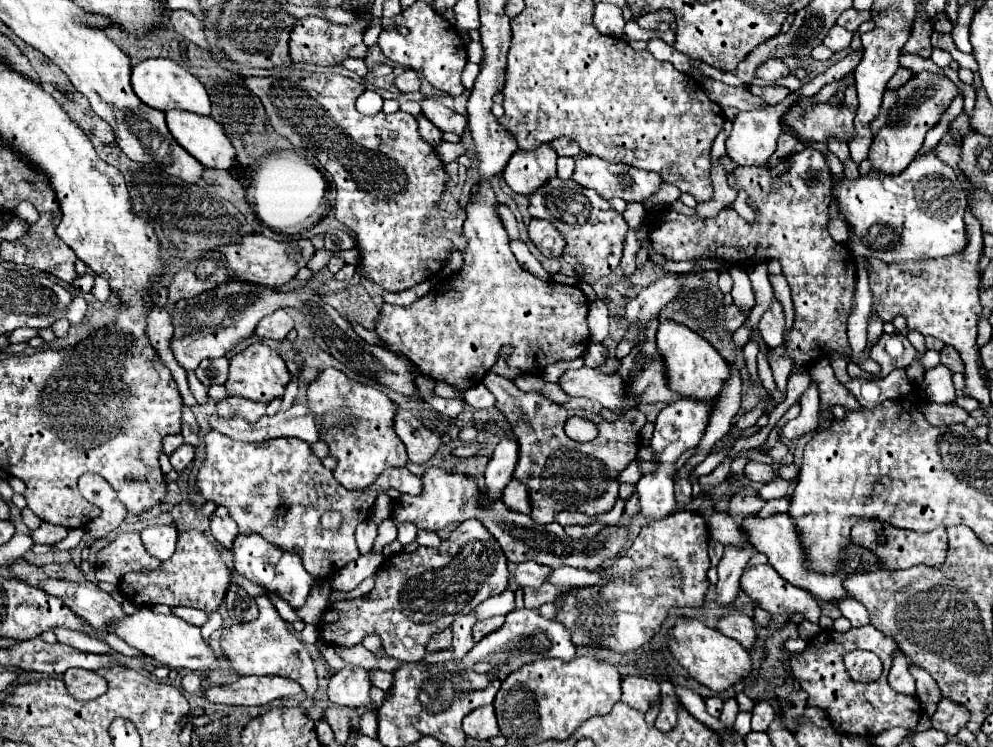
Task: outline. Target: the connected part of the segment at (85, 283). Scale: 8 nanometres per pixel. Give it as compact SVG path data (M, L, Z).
M86 273L86 275L82 275L82 277L78 277L74 283L72 283L72 287L76 289L76 291L80 291L80 293L90 293L90 289L92 289L92 285L94 285L94 273Z

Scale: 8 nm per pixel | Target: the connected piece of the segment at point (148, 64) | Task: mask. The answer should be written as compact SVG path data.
M146 59L138 63L132 69L132 87L142 103L150 105L152 109L164 113L170 109L182 109L198 115L210 115L210 99L204 85L192 73L188 73L184 67L170 59Z

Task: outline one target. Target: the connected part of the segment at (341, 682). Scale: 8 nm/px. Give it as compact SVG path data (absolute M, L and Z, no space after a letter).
M354 667L354 669L344 669L334 677L330 677L326 695L336 705L362 707L372 703L368 697L370 687L372 685L370 685L368 673L362 667Z

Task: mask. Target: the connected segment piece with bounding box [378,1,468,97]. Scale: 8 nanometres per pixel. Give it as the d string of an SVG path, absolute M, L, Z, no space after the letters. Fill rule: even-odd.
M416 1L410 9L396 15L396 29L384 29L378 37L378 47L396 65L420 71L436 89L440 89L452 97L458 97L464 93L464 87L460 83L460 75L468 61L464 41L460 39L454 25L450 25L430 5ZM398 27L406 27L408 33L406 35L400 33Z

